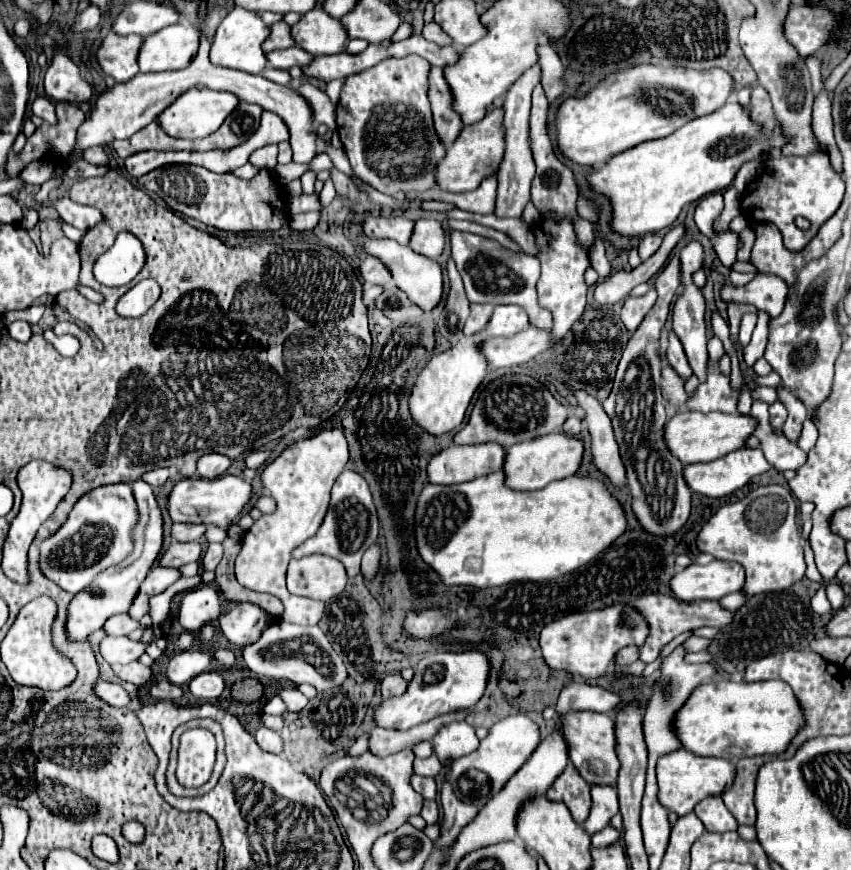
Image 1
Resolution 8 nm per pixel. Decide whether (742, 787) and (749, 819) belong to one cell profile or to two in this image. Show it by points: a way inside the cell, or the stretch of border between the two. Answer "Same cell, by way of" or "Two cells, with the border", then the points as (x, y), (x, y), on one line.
Same cell, by way of (744, 821)

